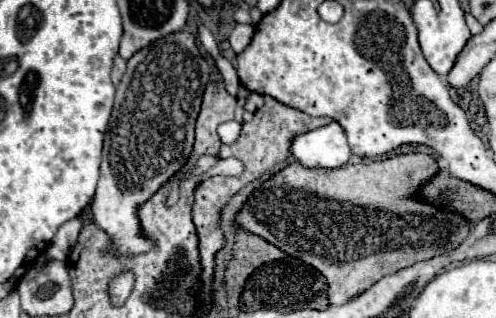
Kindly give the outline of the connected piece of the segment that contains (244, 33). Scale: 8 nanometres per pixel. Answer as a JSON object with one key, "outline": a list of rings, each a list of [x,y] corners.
{"outline":[[[237,24],[229,36],[229,42],[231,42],[231,48],[235,50],[235,54],[239,54],[251,40],[253,36],[253,26],[251,24]]]}

